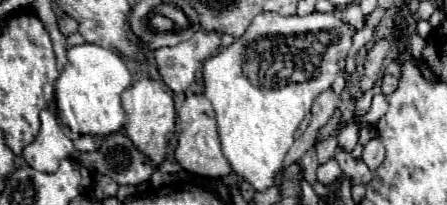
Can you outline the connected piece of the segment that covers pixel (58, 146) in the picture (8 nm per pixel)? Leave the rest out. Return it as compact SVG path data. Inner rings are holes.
M42 110L40 122L42 126L38 136L34 138L34 142L24 146L22 156L32 168L38 168L40 172L56 172L60 160L68 158L74 152L74 144L60 130L56 116L52 112Z

